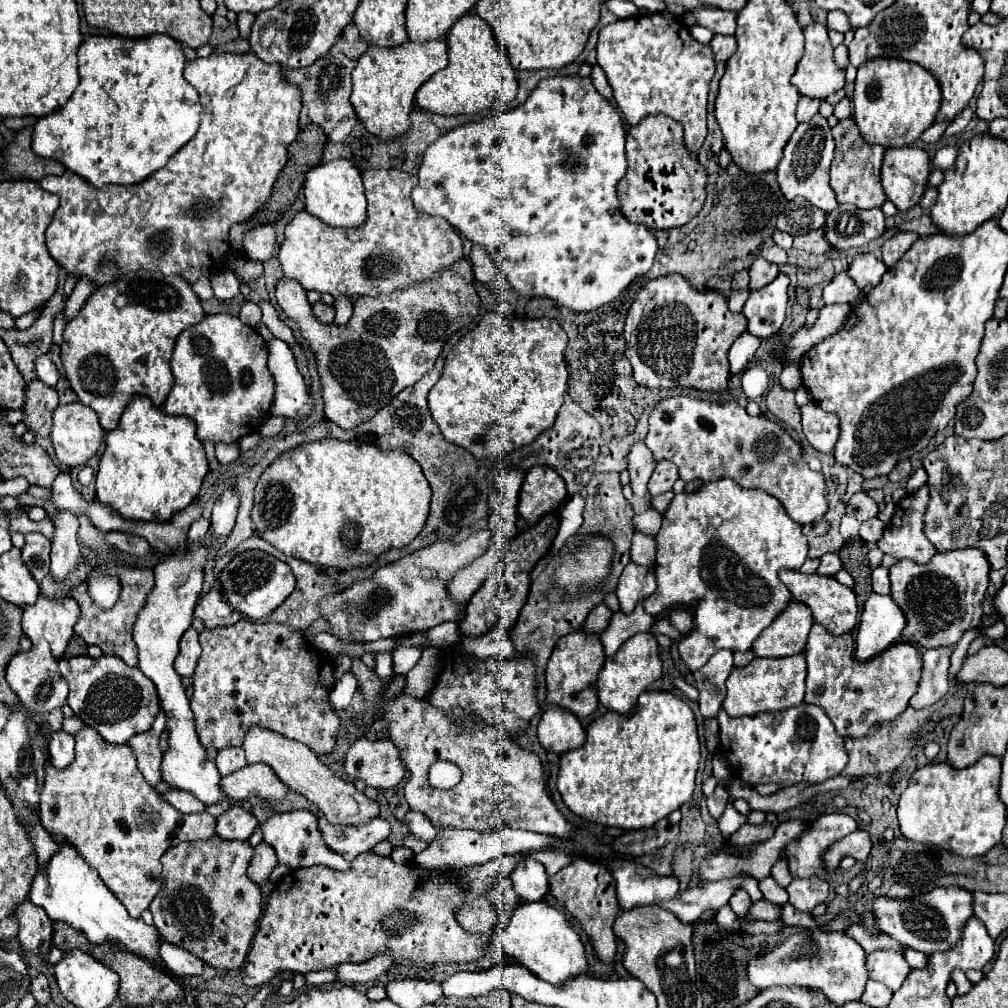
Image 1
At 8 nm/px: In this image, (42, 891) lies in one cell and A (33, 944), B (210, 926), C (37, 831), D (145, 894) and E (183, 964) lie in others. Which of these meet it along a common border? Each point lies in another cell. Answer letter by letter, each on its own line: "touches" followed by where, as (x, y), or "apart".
A: touches (41, 908)
B: touches (156, 929)
C: touches (53, 853)
D: touches (97, 873)
E: touches (158, 950)

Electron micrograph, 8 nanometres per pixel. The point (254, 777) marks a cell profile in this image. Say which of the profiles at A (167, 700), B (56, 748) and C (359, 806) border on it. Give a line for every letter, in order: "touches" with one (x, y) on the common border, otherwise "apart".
A: touches (221, 789)
B: apart
C: touches (273, 772)

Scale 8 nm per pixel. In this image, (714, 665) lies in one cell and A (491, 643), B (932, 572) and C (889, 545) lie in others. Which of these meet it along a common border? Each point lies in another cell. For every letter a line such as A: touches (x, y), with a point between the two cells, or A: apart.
A: apart
B: apart
C: apart

